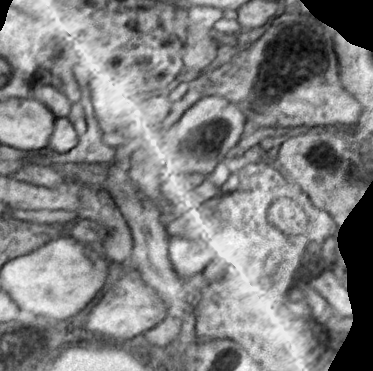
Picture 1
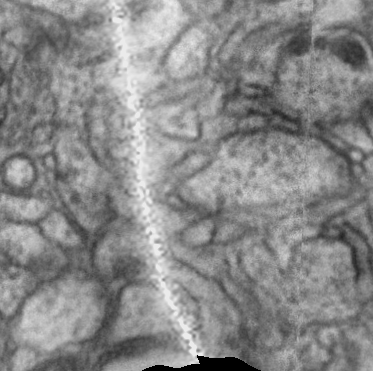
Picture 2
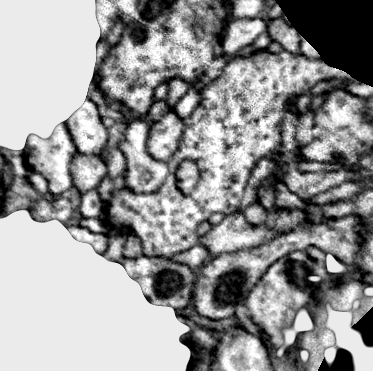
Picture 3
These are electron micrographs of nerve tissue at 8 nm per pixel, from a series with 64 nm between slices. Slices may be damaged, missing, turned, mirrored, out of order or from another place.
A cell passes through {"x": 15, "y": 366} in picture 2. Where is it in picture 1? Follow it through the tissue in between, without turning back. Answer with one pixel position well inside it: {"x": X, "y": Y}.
{"x": 4, "y": 308}

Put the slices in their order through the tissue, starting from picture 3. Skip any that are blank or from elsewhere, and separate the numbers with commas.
3, 2, 1

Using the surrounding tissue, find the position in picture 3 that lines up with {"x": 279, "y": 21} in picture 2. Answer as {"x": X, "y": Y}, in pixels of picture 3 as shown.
{"x": 109, "y": 40}

